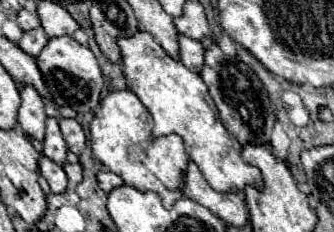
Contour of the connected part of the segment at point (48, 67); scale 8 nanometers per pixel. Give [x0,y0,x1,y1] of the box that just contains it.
[36,36,104,114]

